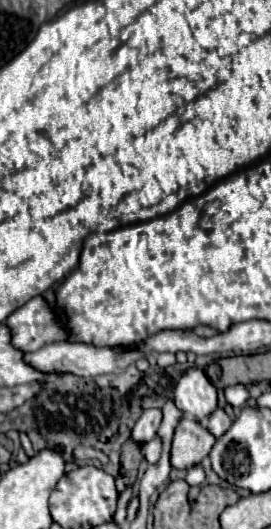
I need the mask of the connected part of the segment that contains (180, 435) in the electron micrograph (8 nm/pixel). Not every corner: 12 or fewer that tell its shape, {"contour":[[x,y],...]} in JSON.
{"contour":[[182,418],[172,442],[172,466],[194,468],[216,438],[198,420]]}

